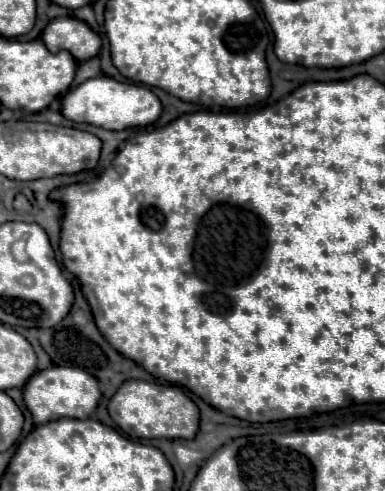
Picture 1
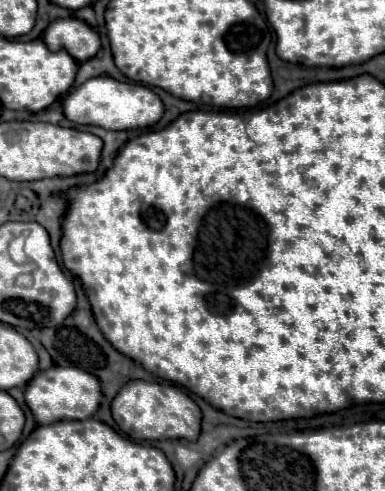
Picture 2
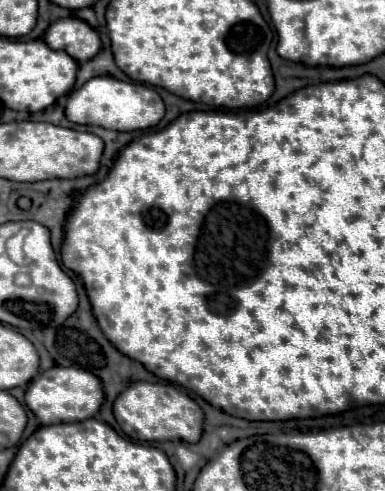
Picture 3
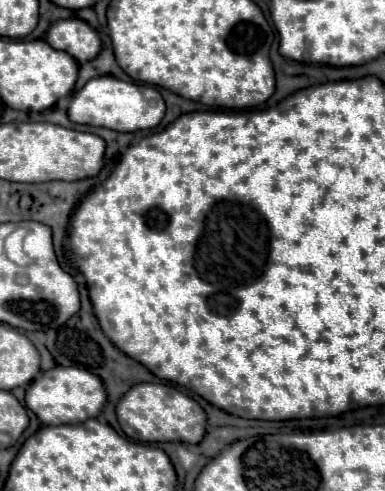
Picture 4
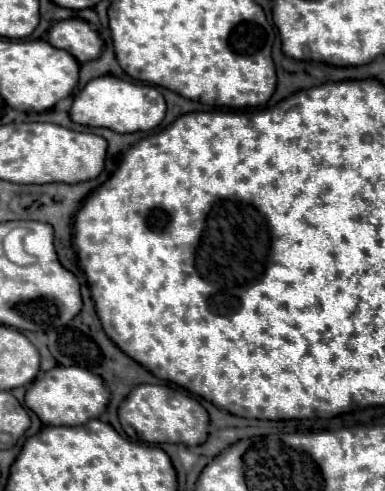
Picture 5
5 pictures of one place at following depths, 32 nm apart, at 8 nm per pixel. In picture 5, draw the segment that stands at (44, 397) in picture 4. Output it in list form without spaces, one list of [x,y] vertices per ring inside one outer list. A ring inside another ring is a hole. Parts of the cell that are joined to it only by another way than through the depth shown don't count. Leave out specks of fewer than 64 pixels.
[[[56,366],[40,374],[26,390],[26,406],[38,414],[44,424],[50,426],[82,426],[92,418],[98,418],[110,400],[110,392],[104,380],[80,366]]]

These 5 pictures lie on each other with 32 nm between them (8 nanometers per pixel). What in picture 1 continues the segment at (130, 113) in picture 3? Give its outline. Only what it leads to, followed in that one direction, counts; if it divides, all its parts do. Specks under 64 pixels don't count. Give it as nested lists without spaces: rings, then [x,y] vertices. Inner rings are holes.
[[[98,76],[66,92],[62,98],[62,114],[78,124],[94,124],[106,130],[126,130],[154,124],[162,114],[162,104],[148,86],[118,82],[110,76]]]

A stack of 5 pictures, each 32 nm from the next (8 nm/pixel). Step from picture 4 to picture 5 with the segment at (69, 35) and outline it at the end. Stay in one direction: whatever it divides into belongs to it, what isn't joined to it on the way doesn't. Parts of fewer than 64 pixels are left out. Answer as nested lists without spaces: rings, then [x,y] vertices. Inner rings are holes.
[[[68,18],[56,22],[48,32],[48,42],[54,48],[62,48],[70,52],[80,64],[100,58],[102,54],[102,40],[90,28],[86,20]]]

